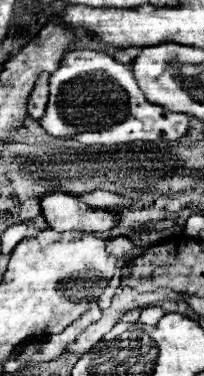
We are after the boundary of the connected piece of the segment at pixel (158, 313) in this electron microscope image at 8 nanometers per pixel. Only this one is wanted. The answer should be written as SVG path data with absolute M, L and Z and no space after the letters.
M147 307L141 310L139 321L144 324L155 325L162 316L164 316L164 312L160 307Z

